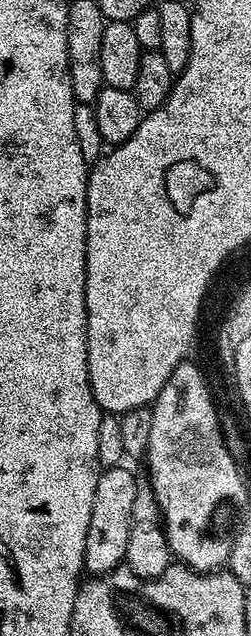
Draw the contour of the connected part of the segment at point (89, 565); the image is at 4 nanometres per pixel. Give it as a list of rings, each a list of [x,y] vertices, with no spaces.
[[[126,465],[106,467],[100,473],[97,480],[97,492],[93,492],[93,512],[89,516],[89,528],[85,536],[85,552],[83,564],[86,573],[91,576],[106,576],[113,570],[120,569],[124,565],[129,544],[129,528],[133,520],[133,500],[137,500],[137,492],[141,488],[141,482],[135,479],[131,470],[126,470]]]

